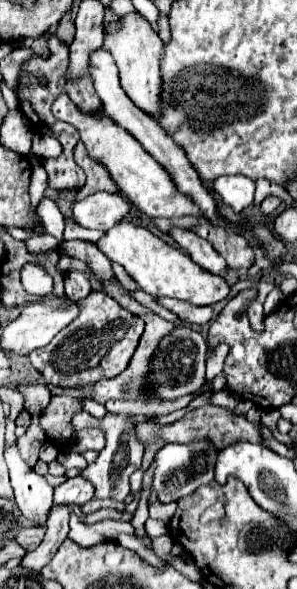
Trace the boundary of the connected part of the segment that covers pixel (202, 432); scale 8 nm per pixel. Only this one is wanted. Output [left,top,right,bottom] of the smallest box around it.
[137,405,263,449]

